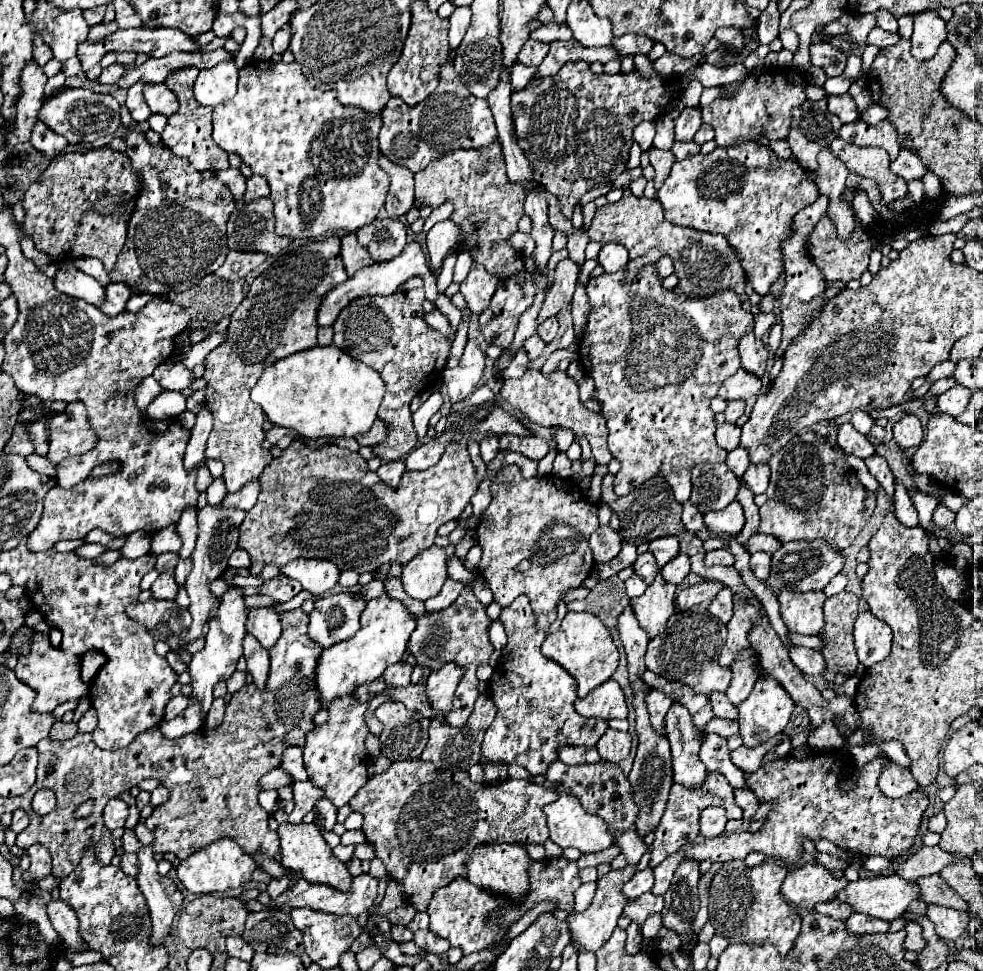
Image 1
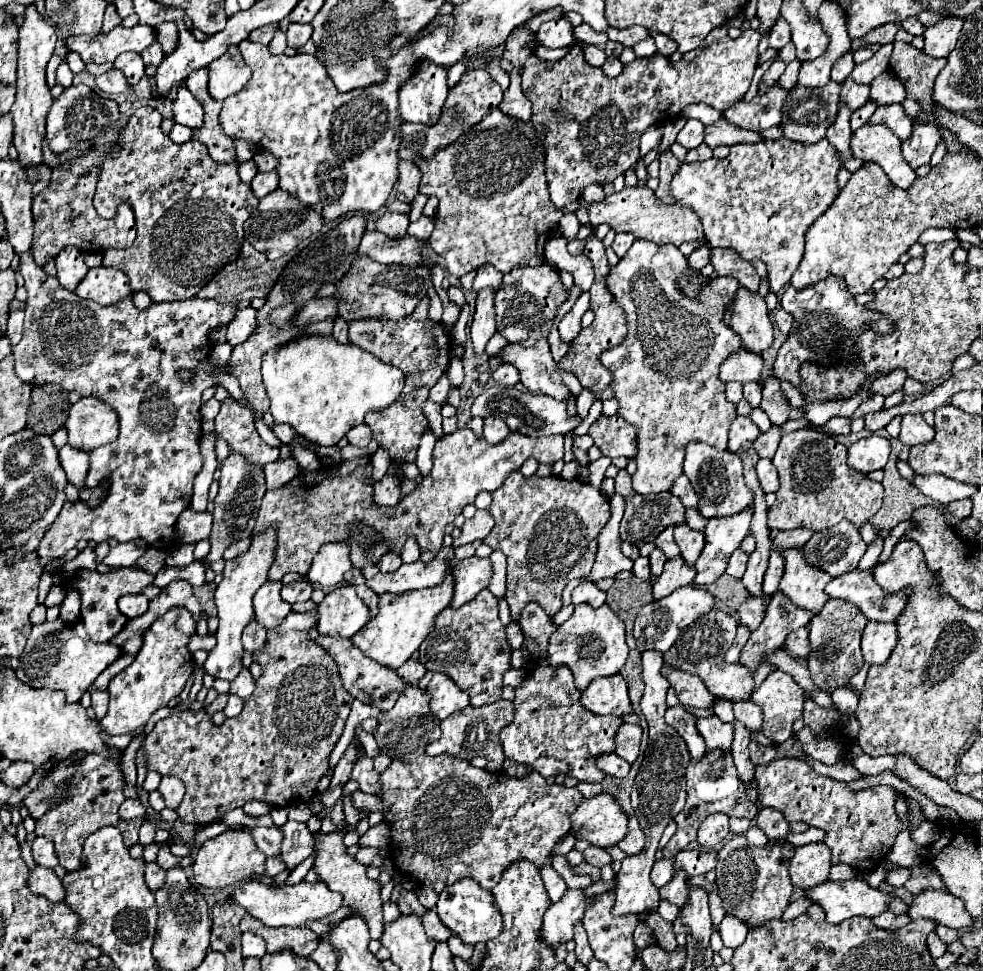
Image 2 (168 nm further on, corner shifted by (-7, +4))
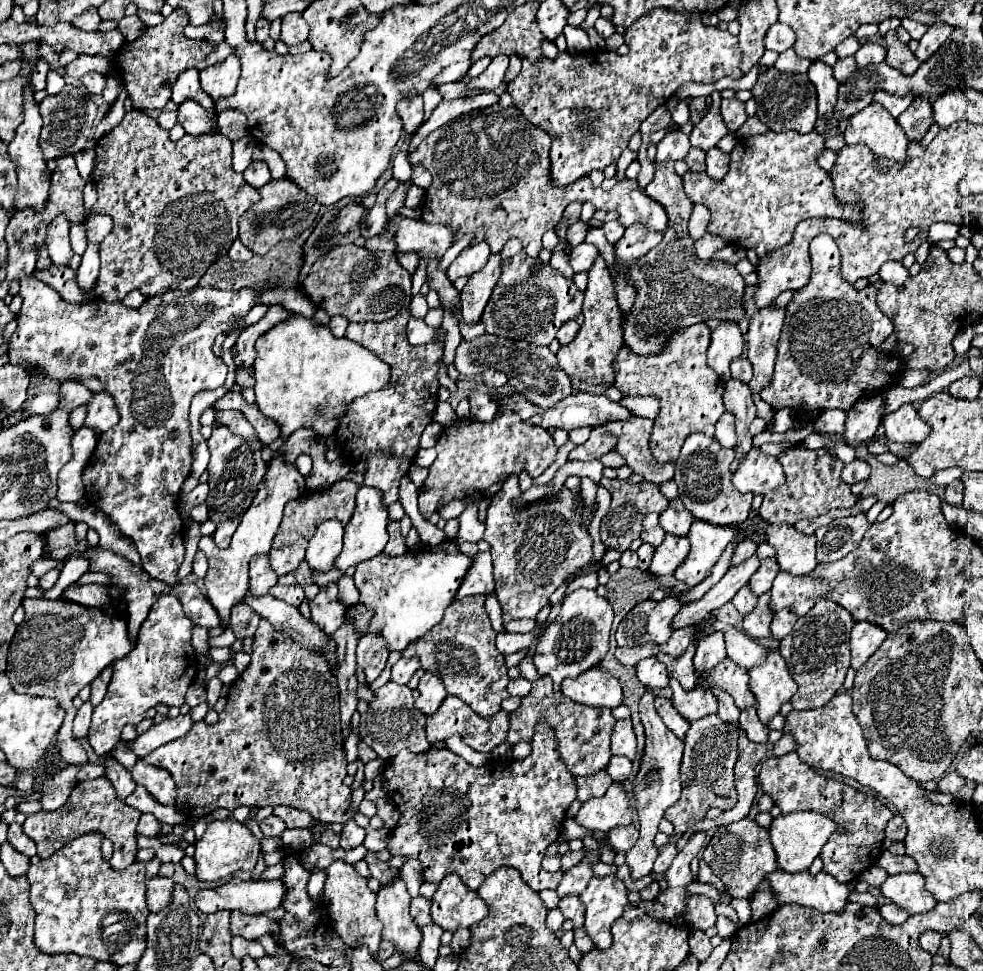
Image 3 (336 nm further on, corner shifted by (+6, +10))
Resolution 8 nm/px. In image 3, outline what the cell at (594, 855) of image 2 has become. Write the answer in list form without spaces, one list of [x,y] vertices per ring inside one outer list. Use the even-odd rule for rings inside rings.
[[[581,849],[581,851],[567,851],[567,853],[563,855],[563,859],[561,859],[561,871],[567,871],[567,869],[575,867],[575,865],[581,863],[583,859],[585,859],[585,849]]]

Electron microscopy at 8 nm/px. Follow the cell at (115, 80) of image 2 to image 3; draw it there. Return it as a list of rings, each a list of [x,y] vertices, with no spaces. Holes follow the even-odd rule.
[[[85,73],[81,77],[81,83],[91,91],[91,93],[101,93],[105,89],[105,75],[99,75],[99,73]]]

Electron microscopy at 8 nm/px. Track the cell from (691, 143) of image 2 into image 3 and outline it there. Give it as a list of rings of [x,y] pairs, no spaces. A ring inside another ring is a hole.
[[[679,129],[669,131],[661,139],[661,143],[657,145],[657,157],[655,157],[655,161],[669,161],[669,159],[677,161],[677,159],[683,159],[687,155],[689,147],[691,147],[689,137],[683,131],[679,131]]]

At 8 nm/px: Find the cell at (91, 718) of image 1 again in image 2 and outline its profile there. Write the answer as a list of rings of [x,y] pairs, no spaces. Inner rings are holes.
[[[104,689],[104,691],[94,691],[94,693],[92,693],[92,707],[96,709],[96,717],[98,717],[98,721],[106,715],[108,699],[110,699],[108,689]]]

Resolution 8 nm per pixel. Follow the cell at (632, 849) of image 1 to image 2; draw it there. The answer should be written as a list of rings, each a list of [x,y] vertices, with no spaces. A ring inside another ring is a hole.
[[[630,817],[630,831],[628,835],[618,843],[618,847],[626,853],[626,855],[638,855],[644,849],[644,833],[642,827],[638,825],[636,817]]]

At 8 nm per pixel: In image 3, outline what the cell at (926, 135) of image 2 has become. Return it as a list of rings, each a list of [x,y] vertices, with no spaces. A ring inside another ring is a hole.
[[[917,97],[911,103],[911,107],[899,115],[897,123],[901,125],[901,129],[909,141],[921,141],[923,135],[927,133],[927,129],[935,123],[933,121],[933,109],[931,109],[929,101],[923,97]]]

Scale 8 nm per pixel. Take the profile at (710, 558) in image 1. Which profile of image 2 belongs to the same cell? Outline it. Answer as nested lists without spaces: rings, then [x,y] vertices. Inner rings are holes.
[[[736,549],[736,551],[732,553],[732,557],[730,557],[730,561],[728,561],[728,569],[726,569],[726,573],[728,573],[730,577],[740,579],[740,577],[744,575],[744,571],[746,571],[746,561],[748,561],[748,555],[746,555],[744,551]]]

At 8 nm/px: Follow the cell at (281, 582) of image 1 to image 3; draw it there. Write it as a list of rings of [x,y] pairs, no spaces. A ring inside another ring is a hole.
[[[277,583],[275,587],[269,589],[269,595],[277,597],[277,599],[289,603],[289,605],[299,607],[299,603],[303,601],[303,587],[299,583],[295,583],[295,585],[279,585]]]

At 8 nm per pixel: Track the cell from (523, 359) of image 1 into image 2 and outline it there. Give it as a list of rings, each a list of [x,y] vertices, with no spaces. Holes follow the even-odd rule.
[[[500,365],[494,373],[492,373],[492,379],[498,383],[498,385],[504,385],[504,387],[514,387],[518,381],[520,381],[520,375],[518,375],[518,369],[512,367],[512,365]]]

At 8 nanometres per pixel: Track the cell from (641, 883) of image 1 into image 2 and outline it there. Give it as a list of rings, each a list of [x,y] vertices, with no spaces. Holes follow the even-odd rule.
[[[674,857],[672,859],[660,859],[654,863],[654,869],[650,873],[652,883],[656,883],[656,887],[664,887],[674,875]]]

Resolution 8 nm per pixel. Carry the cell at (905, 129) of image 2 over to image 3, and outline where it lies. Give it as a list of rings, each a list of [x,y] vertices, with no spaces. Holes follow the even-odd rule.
[[[877,91],[875,95],[873,95],[873,101],[877,101],[877,103],[881,103],[883,105],[883,109],[885,111],[889,111],[895,119],[913,103],[913,95],[907,95],[907,97],[897,97],[897,95],[889,95],[887,91]]]

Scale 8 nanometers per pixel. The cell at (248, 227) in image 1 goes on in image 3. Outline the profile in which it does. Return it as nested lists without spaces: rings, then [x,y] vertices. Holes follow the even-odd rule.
[[[271,179],[259,189],[261,201],[257,201],[249,211],[239,221],[239,239],[241,243],[251,249],[257,255],[265,255],[273,245],[285,239],[297,237],[301,231],[313,225],[317,213],[319,213],[319,203],[305,195],[293,181],[289,179]]]

